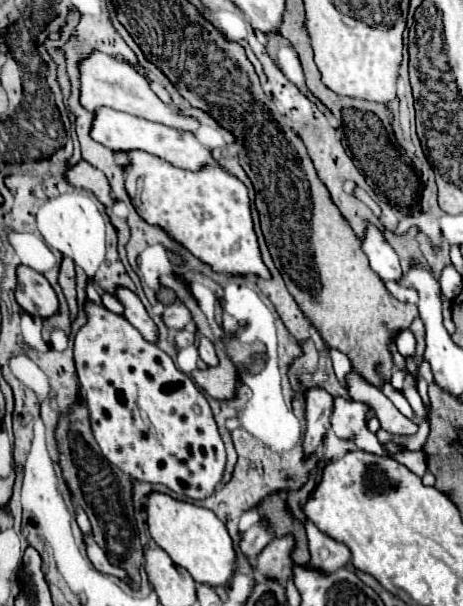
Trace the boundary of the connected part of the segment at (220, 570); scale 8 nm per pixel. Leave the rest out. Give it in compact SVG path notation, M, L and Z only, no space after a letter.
M151 492L147 496L145 512L147 512L149 536L155 540L157 546L161 546L169 554L169 558L177 566L185 568L195 578L195 582L209 584L209 586L229 584L233 576L235 550L225 524L221 524L221 520L217 520L213 512L195 506L191 502L175 500L169 494L161 494L161 492Z

